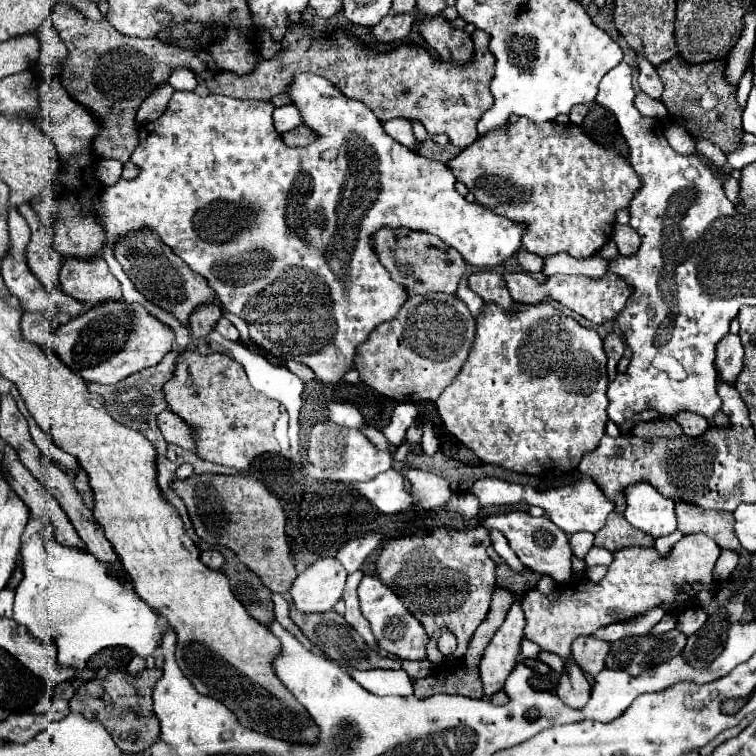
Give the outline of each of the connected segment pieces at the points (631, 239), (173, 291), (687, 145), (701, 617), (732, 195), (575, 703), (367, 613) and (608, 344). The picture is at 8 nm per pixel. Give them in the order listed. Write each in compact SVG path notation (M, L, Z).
M615 224L611 238L613 238L613 242L617 244L621 256L631 256L631 254L635 254L635 252L639 250L639 246L641 246L641 238L639 238L639 234L637 234L631 226Z
M139 234L139 238L123 238L119 246L115 246L115 258L123 266L123 272L131 278L135 288L155 306L171 312L181 324L189 324L189 316L195 308L203 304L213 304L215 292L209 288L207 280L193 272L179 256L173 254L169 246L159 242L157 234Z
M669 126L665 130L665 138L667 142L671 144L671 148L683 156L693 156L697 154L697 148L695 148L695 140L691 138L691 134L687 134L687 130L683 126Z
M691 608L691 610L685 610L683 614L679 614L677 628L683 630L685 636L691 636L705 624L705 620L707 620L707 614L701 608Z
M733 176L725 178L725 194L727 194L727 198L729 198L735 206L739 206L739 204L741 204L741 200L739 200L739 192L741 192L739 182L737 182Z
M569 662L565 674L561 674L561 680L557 684L557 696L563 704L569 708L583 708L589 702L591 686L583 676L583 670L575 666L575 662Z
M365 576L357 592L359 592L359 602L361 602L361 612L369 620L379 648L393 654L399 660L423 660L429 636L425 634L423 626L419 626L419 622L405 610L397 594L393 594L387 584L381 584L373 576Z
M609 334L605 338L605 352L607 352L607 358L609 358L609 362L607 362L609 380L613 380L615 374L617 374L617 362L623 358L623 350L625 350L625 344L617 334Z

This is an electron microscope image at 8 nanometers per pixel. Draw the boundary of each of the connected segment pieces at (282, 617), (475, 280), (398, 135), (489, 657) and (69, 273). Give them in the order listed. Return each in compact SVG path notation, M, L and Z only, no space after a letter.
M273 594L271 596L273 598L273 610L275 610L275 620L285 628L285 630L291 630L305 646L309 646L309 650L313 650L313 652L319 652L319 650L315 650L313 646L311 646L311 642L301 634L301 630L293 624L293 620L289 618L289 602L283 598L283 596L279 596L279 594Z
M483 270L483 272L475 272L467 278L469 288L479 294L485 302L493 302L497 306L501 306L505 312L515 312L517 310L517 302L509 296L509 290L503 286L503 276L497 274L495 270Z
M393 118L389 122L383 122L383 128L385 132L393 138L393 140L399 140L401 144L409 146L411 150L415 150L415 136L413 136L413 130L411 130L411 122L407 118Z
M515 602L503 626L497 630L493 640L487 644L481 656L481 662L479 662L479 676L483 682L485 696L499 692L507 676L513 672L519 650L521 650L521 640L525 638L523 626L525 626L523 610L519 608L519 602Z
M65 258L59 276L61 290L91 308L109 300L123 300L121 286L103 258L95 258L95 262L75 262L75 258Z

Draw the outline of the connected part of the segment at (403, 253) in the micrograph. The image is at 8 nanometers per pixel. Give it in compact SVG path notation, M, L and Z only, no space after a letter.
M383 228L375 234L375 250L381 264L387 268L391 278L405 286L407 294L427 294L427 292L447 292L455 294L457 286L465 274L465 262L459 252L447 248L439 238L429 234L419 234L415 230L391 230Z

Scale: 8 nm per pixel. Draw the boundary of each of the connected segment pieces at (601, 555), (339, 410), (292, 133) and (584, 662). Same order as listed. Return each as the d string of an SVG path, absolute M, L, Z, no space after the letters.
M593 546L593 548L589 550L589 554L585 556L585 564L587 564L587 566L595 566L595 564L609 566L609 564L611 564L611 558L613 558L613 554L611 554L609 550L599 548L599 546Z
M330 403L328 404L328 413L331 421L344 427L361 430L365 424L359 410L350 403Z
M297 126L297 128L281 134L281 140L287 146L307 146L313 142L313 134L311 134L311 130L307 130L307 126Z
M579 636L571 646L571 658L589 674L599 674L605 668L609 644L593 636Z

